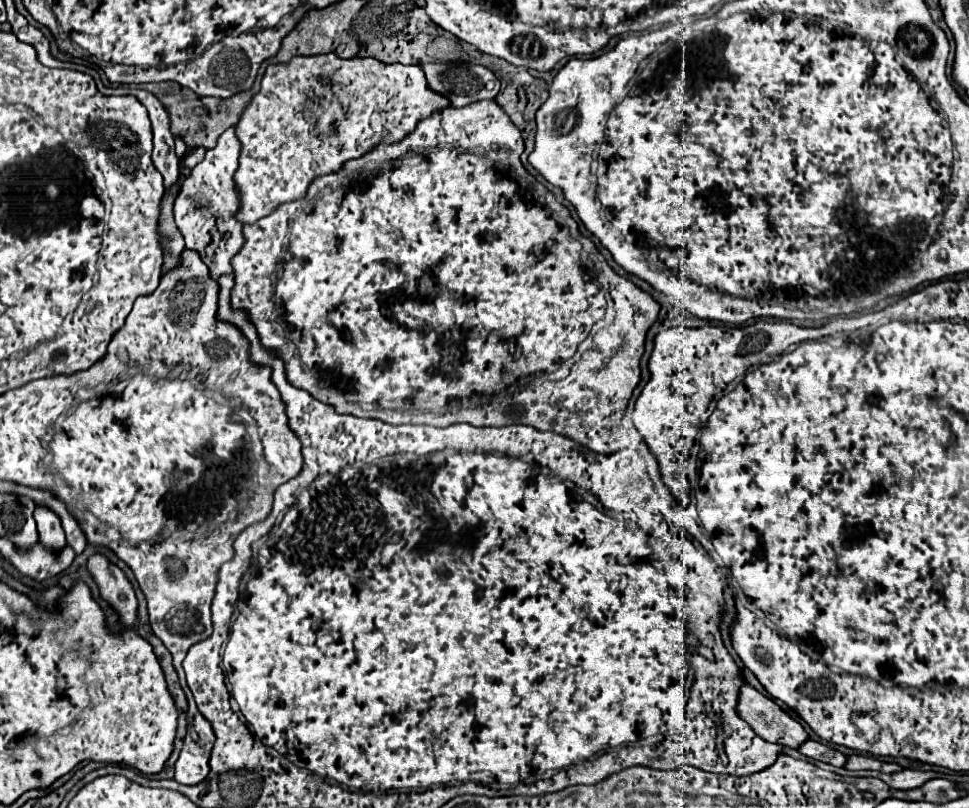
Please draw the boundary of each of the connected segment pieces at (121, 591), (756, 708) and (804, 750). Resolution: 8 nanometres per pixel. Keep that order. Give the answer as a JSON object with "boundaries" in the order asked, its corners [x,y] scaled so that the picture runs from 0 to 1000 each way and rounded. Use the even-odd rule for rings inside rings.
{"boundaries":[[[[106,686],[92,688],[90,703],[100,718],[104,738],[121,755],[125,772],[137,775],[141,770],[141,740],[127,705],[115,698]]],[[[773,847],[765,851],[761,881],[792,918],[802,918],[822,928],[835,913],[829,899],[806,879],[800,866],[787,861]]],[[[833,916],[827,926],[825,926],[827,933],[831,933],[833,938],[839,938],[839,941],[845,941],[845,943],[853,943],[858,948],[866,948],[870,950],[872,943],[874,943],[874,936],[868,933],[866,928],[853,923],[853,921],[847,921],[847,918],[841,918],[841,916]]]]}

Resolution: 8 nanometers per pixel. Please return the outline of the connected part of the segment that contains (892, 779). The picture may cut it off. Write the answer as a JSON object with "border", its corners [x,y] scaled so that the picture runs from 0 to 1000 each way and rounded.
{"border":[[[932,953],[926,958],[907,958],[907,963],[911,963],[913,970],[917,970],[924,978],[940,978],[940,975],[948,975],[953,973],[957,965],[967,963],[969,955],[953,955],[953,953]]]}

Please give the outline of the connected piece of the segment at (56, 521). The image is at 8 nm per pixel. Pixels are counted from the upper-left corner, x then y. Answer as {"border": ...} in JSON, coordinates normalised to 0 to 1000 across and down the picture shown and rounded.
{"border":[[[38,626],[36,646],[40,656],[40,671],[44,671],[46,676],[67,676],[67,658],[63,651],[63,641],[55,631]]]}

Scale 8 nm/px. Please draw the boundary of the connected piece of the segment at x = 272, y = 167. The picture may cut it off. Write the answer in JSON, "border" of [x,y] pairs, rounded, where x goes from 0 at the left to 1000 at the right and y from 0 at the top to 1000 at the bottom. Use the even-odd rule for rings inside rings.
{"border":[[[346,67],[321,69],[321,72],[307,69],[298,79],[278,82],[271,94],[267,116],[261,119],[259,129],[247,146],[247,153],[243,156],[245,168],[251,178],[247,208],[243,213],[243,228],[249,238],[249,257],[245,270],[251,277],[263,277],[267,270],[280,265],[288,252],[311,245],[325,218],[348,213],[358,198],[375,193],[391,176],[397,176],[397,178],[412,176],[416,168],[428,161],[434,146],[459,131],[463,131],[463,126],[457,119],[449,116],[447,111],[441,111],[441,99],[437,97],[437,89],[432,87],[432,82],[395,79],[387,72],[352,74]],[[331,121],[340,126],[342,121],[348,121],[356,139],[356,149],[344,151],[342,166],[331,166],[331,161],[327,158],[329,151],[325,139],[329,136]]]}

